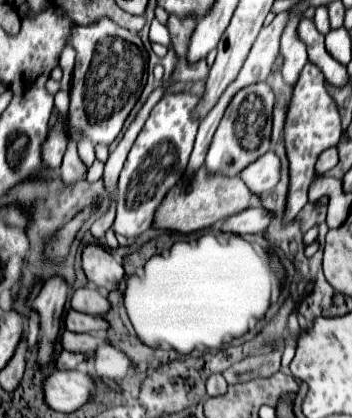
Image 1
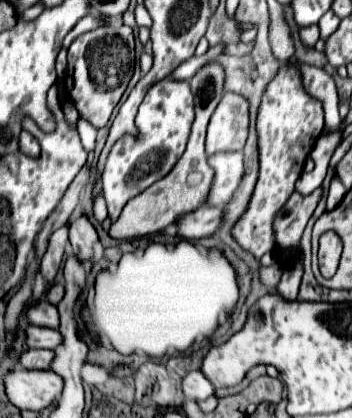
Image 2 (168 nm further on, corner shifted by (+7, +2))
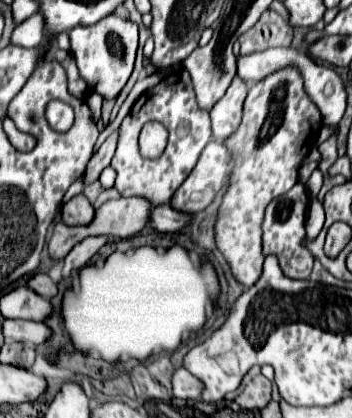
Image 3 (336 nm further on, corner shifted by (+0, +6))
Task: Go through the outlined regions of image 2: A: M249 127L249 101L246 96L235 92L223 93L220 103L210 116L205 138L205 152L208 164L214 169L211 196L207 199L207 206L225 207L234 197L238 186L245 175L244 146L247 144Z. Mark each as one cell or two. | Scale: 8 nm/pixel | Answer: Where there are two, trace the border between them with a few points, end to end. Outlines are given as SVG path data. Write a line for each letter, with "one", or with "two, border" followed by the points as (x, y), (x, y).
A: two, border (242, 152), (222, 151), (207, 156)

